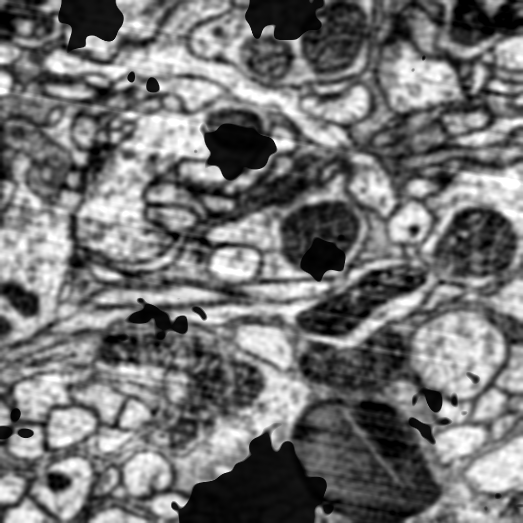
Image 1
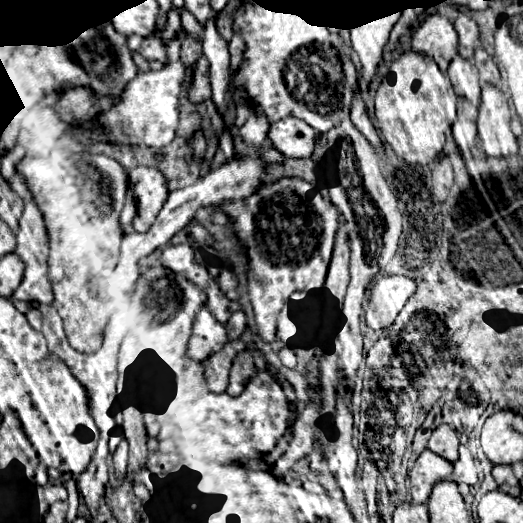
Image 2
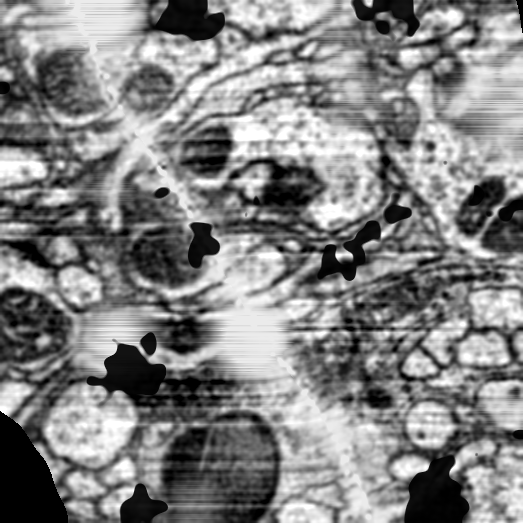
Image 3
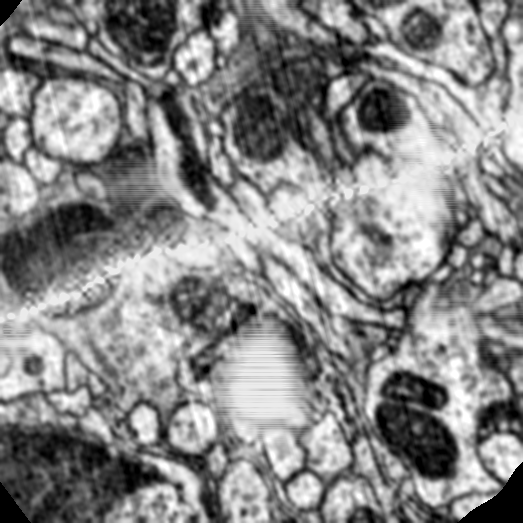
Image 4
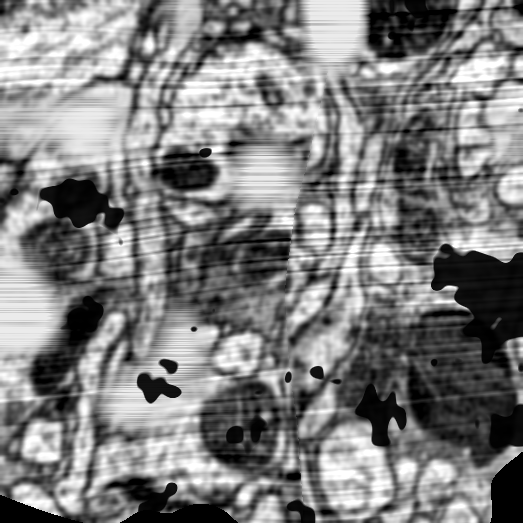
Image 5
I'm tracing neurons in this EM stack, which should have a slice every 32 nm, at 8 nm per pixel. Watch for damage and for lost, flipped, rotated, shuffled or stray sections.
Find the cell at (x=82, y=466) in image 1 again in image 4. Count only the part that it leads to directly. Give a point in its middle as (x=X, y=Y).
(x=243, y=495)

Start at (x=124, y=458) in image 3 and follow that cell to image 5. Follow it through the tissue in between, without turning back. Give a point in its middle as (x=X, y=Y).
(x=406, y=470)

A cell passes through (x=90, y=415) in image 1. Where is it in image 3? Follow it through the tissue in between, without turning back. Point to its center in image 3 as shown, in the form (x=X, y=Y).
(x=488, y=348)

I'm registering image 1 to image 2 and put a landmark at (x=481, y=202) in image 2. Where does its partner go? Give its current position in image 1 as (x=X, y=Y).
(x=388, y=433)

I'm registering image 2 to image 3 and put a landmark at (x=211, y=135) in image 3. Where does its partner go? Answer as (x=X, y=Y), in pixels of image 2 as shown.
(x=151, y=307)

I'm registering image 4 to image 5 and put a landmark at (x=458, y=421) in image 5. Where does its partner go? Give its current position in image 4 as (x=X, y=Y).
(x=49, y=241)

